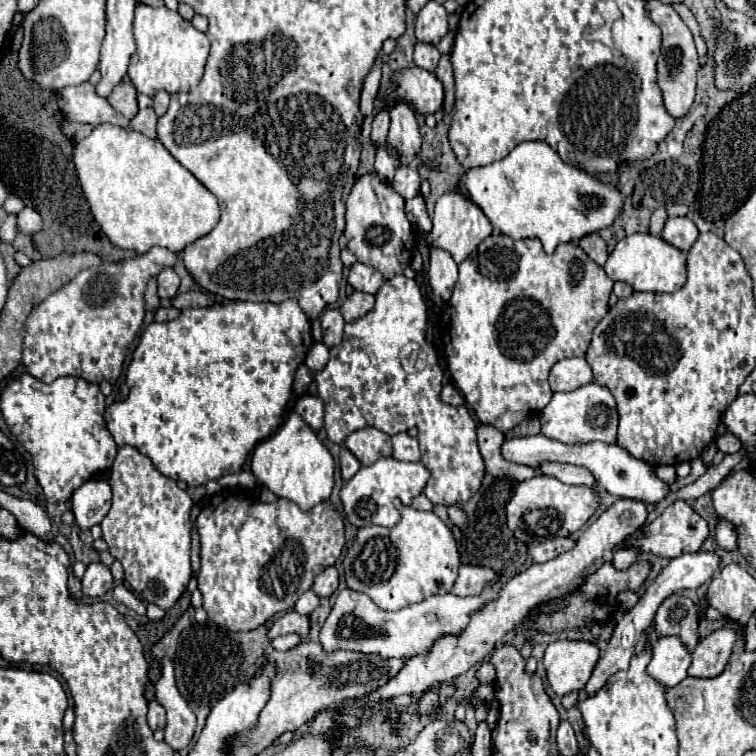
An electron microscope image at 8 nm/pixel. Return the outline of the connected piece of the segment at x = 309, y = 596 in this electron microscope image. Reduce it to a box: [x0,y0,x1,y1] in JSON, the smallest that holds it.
[294,590,320,614]

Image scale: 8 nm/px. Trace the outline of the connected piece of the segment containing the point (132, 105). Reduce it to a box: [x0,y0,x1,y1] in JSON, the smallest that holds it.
[108,78,138,118]

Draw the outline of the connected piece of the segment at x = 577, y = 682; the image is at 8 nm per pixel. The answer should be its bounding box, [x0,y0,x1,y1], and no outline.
[542,640,600,696]

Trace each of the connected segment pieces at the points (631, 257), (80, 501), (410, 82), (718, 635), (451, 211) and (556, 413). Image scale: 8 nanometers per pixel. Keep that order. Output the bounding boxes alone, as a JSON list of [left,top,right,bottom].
[[604,234,686,292],[72,480,112,530],[390,66,444,114],[690,626,738,678],[428,190,492,264],[540,384,618,444]]

